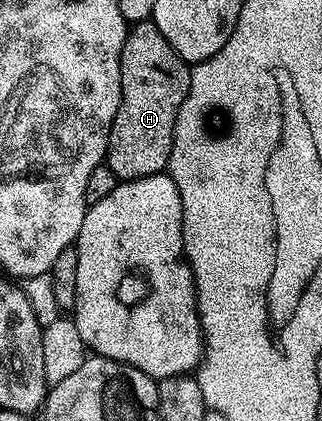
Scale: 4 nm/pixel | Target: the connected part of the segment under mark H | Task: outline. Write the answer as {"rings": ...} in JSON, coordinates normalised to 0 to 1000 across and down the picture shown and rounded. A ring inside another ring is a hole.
{"rings":[[[478,48],[416,52],[394,71],[388,112],[376,112],[376,254],[345,295],[326,390],[370,430],[422,430],[463,416],[488,416],[519,399],[519,380],[537,349],[537,321],[550,292],[550,264],[575,245],[587,216],[596,157],[550,131],[550,121],[500,83]]]}

